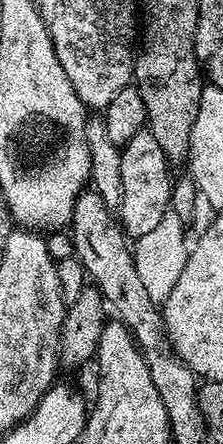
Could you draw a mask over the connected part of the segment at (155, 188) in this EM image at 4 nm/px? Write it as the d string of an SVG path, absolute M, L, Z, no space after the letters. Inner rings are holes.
M148 129L136 132L121 148L122 160L120 161L120 181L124 184L124 193L120 205L116 209L117 218L122 224L123 231L131 240L144 237L163 218L164 213L170 210L170 188L172 186L172 164L164 157L164 149L156 142L156 137Z

